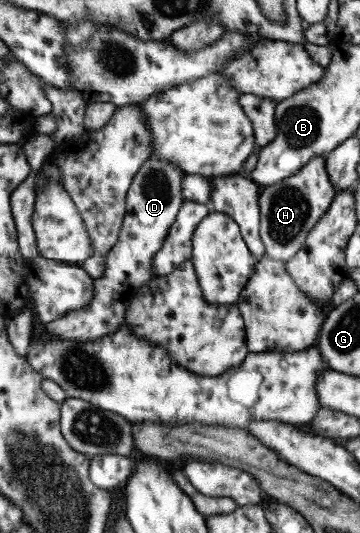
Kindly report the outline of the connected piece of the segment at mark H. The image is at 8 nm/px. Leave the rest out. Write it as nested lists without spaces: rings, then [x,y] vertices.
[[[312,157],[299,171],[282,179],[280,182],[260,188],[258,195],[259,236],[264,245],[264,255],[273,260],[289,261],[296,251],[304,244],[306,233],[312,230],[313,224],[327,211],[335,191],[325,171],[325,162],[322,157]]]

